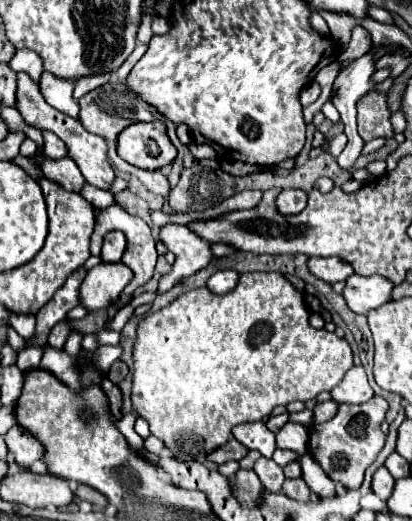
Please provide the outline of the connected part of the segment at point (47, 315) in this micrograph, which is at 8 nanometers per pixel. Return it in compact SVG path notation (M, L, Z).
M77 268L69 280L63 284L53 298L35 314L37 316L37 336L35 340L27 340L27 346L39 346L47 344L47 336L51 328L65 318L65 314L79 305L79 288L83 278L87 274L87 268Z

